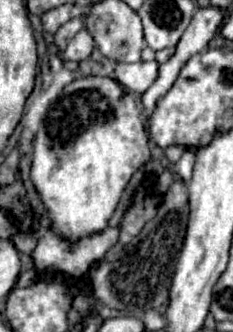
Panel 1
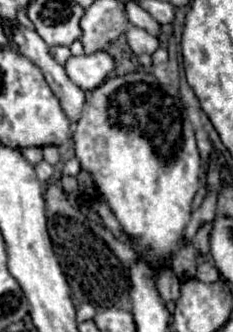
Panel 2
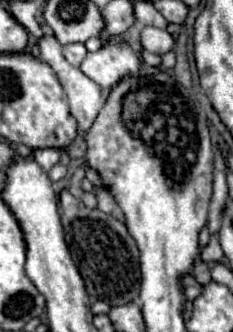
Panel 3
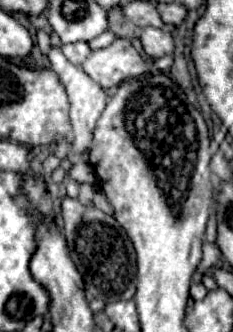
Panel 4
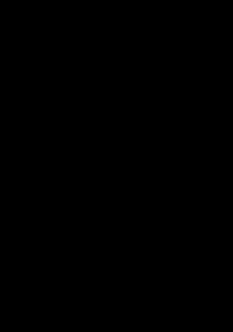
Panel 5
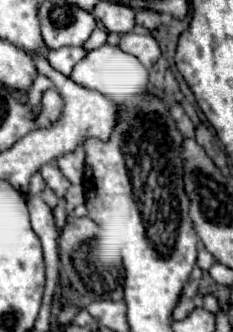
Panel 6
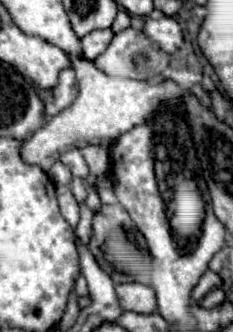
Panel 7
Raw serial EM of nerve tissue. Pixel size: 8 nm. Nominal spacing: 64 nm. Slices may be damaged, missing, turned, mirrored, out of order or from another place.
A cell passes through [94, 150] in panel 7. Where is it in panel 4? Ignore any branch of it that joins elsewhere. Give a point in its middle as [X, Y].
[88, 101]

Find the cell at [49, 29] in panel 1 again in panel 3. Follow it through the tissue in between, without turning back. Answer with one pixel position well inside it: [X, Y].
[174, 11]

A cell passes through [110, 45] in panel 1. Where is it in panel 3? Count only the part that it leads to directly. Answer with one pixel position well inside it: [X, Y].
[119, 15]

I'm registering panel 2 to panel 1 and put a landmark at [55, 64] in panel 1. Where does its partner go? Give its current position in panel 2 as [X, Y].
[167, 55]

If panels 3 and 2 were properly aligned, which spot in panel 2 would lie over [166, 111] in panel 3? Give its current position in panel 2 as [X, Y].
[152, 112]

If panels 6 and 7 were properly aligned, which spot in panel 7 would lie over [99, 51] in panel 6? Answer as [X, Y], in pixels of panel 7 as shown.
[121, 37]

